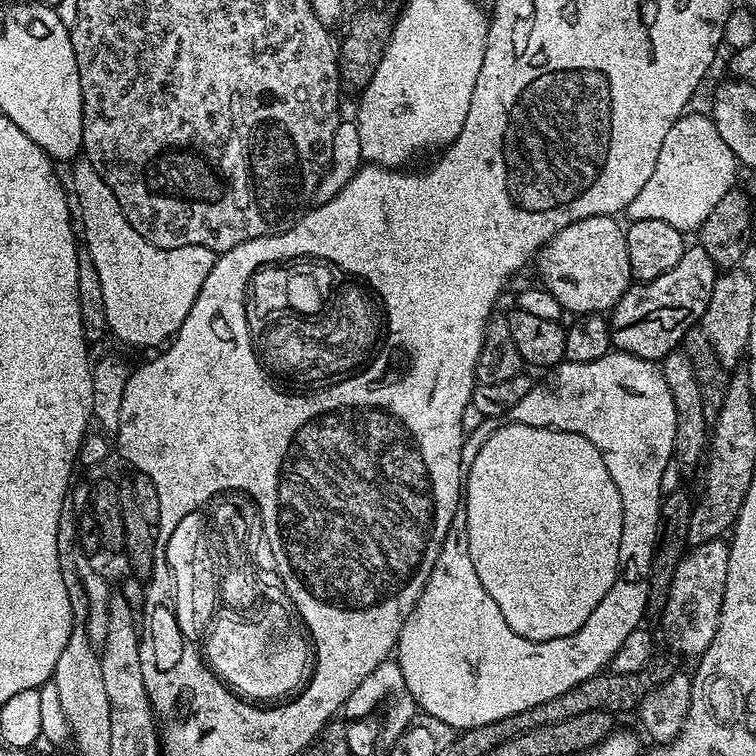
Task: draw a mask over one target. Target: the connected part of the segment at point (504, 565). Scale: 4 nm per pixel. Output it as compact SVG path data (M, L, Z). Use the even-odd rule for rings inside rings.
M504 422L496 433L482 446L478 456L474 459L474 464L466 472L466 481L462 486L462 507L466 510L466 528L467 537L469 538L470 562L472 563L472 572L478 574L478 582L480 587L486 590L486 594L490 598L494 598L494 602L498 606L498 610L502 610L502 618L506 622L506 626L510 626L510 630L514 630L514 634L518 634L522 638L526 638L529 642L550 642L554 638L566 638L570 634L574 634L579 628L584 627L586 618L590 618L590 614L594 614L594 606L598 606L602 602L602 598L608 596L610 586L614 586L617 576L622 571L620 563L620 543L622 542L622 498L618 494L618 486L614 486L614 478L610 478L610 470L608 469L608 461L602 458L602 454L594 446L594 442L590 442L585 436L579 436L573 432L563 432L557 428L539 428L538 426L530 426L527 422Z

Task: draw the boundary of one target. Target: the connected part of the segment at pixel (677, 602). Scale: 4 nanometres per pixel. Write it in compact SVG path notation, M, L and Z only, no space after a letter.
M725 539L711 540L710 542L697 544L689 549L691 551L688 553L681 561L680 559L675 563L673 567L673 574L671 580L671 586L669 588L669 594L667 594L665 606L661 609L660 616L662 616L662 622L664 624L664 636L668 642L667 647L674 651L675 653L684 655L693 654L693 656L699 656L701 653L708 649L710 642L713 641L714 634L717 632L718 618L720 617L720 610L722 604L722 598L725 596L726 588L726 573L729 569L729 550L728 544Z

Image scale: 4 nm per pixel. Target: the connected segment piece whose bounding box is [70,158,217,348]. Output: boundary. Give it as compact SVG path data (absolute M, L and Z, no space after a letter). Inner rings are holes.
M77 158L71 161L70 168L70 192L75 203L76 200L80 203L78 220L84 223L82 244L94 262L94 270L98 270L98 282L102 282L108 332L136 348L163 345L176 335L182 322L186 322L186 314L190 314L190 306L194 306L194 298L198 298L217 253L206 246L159 248L146 242L146 238L130 226L122 214L122 206L118 206L118 198L114 198L114 190L102 182L89 160Z

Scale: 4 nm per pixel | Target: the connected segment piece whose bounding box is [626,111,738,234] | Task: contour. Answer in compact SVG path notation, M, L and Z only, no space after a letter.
M691 112L678 117L674 126L666 130L662 150L658 150L658 162L654 162L654 174L650 174L638 198L628 204L626 216L629 221L658 218L670 222L679 232L695 233L737 183L737 158L718 134L711 115Z

